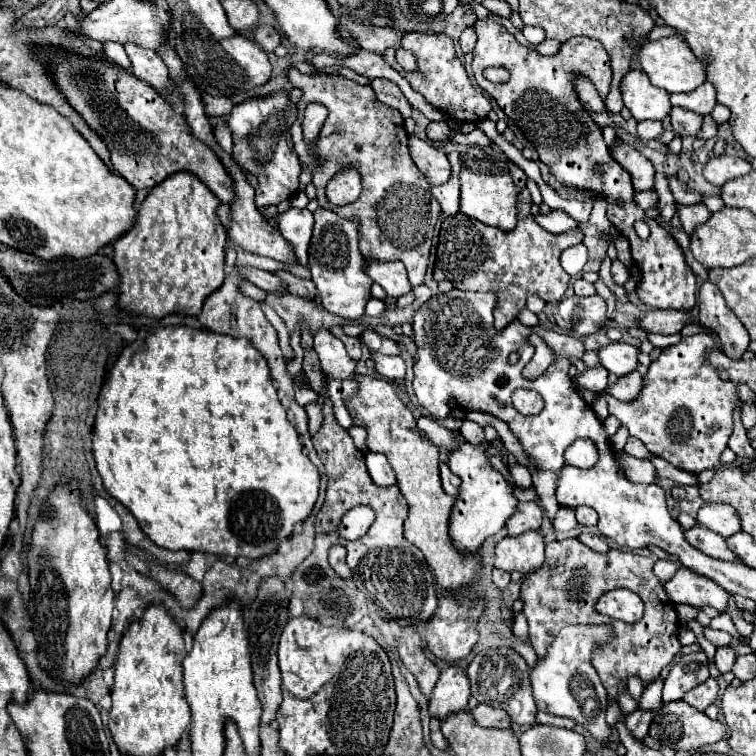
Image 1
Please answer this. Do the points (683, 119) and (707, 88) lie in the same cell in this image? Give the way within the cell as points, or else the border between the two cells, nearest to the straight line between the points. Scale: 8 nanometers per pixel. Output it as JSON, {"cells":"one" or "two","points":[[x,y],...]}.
{"cells":"two","points":[[673,107],[680,107],[686,110],[691,110],[691,113],[696,113],[703,117]]}

